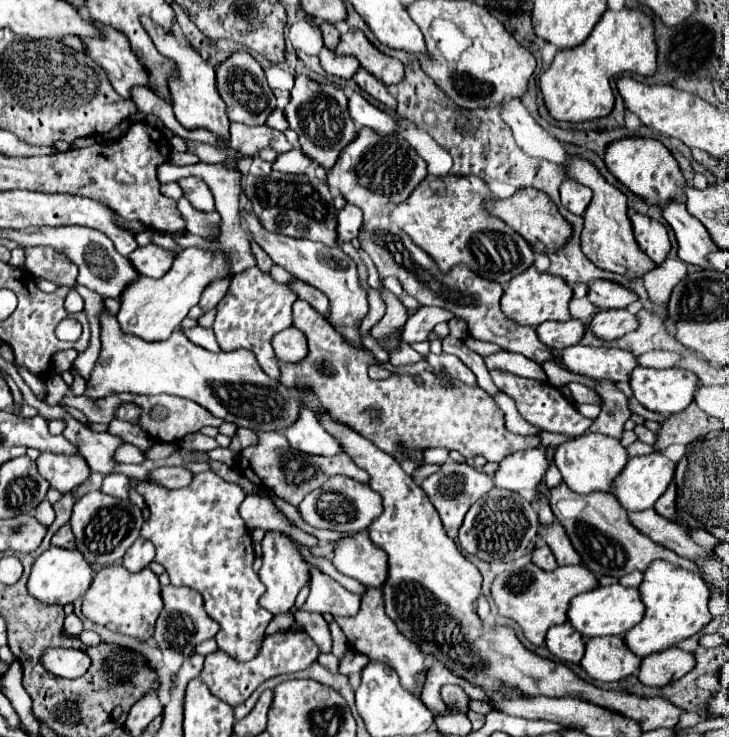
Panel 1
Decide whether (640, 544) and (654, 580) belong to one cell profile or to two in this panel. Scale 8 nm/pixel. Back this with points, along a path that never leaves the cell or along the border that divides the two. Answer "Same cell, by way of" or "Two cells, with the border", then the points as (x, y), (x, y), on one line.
Two cells, with the border (644, 573), (655, 560), (664, 560), (673, 566), (684, 568), (704, 578)

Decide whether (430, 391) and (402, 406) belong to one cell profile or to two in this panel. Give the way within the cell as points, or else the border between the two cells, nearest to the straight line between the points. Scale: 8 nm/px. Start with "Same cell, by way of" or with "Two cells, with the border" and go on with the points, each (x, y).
Same cell, by way of (405, 406)

